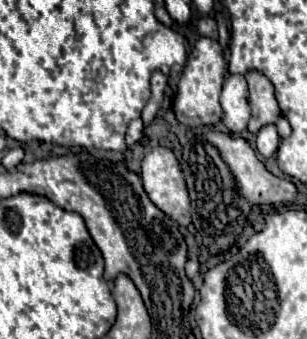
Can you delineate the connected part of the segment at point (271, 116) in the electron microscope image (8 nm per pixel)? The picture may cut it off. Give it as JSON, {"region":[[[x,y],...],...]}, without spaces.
{"region":[[[260,72],[246,74],[248,88],[250,88],[250,104],[252,104],[252,118],[248,122],[248,130],[258,134],[258,128],[266,124],[274,124],[280,118],[280,108],[274,98],[274,86],[266,76]]]}

